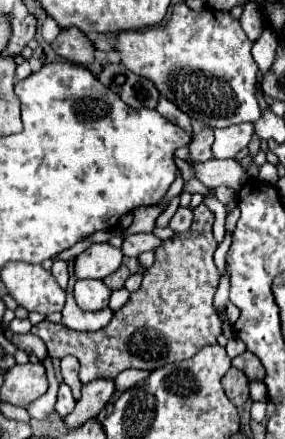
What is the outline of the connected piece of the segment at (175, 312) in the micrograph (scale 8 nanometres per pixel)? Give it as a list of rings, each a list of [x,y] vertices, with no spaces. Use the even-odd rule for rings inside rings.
[[[200,203],[194,209],[194,223],[192,223],[190,231],[176,233],[170,241],[164,241],[156,249],[156,261],[144,273],[140,289],[130,293],[128,303],[114,313],[112,321],[106,327],[102,327],[94,333],[88,333],[88,331],[68,329],[62,323],[54,325],[48,319],[44,319],[42,323],[34,325],[30,333],[38,335],[46,343],[50,357],[58,357],[58,359],[62,359],[64,355],[78,357],[82,383],[90,383],[98,377],[114,379],[124,369],[150,369],[150,371],[154,371],[154,369],[160,369],[162,365],[190,359],[202,347],[214,345],[216,337],[222,333],[222,325],[220,325],[220,319],[218,319],[216,309],[214,309],[214,293],[218,289],[220,275],[218,275],[218,269],[214,265],[214,259],[212,259],[214,249],[218,247],[218,243],[212,235],[212,223],[214,223],[214,213],[204,203]]]

